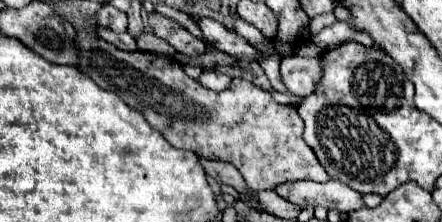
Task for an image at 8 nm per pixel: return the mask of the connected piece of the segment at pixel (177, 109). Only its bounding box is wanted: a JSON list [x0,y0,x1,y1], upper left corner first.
[74,30,330,190]

